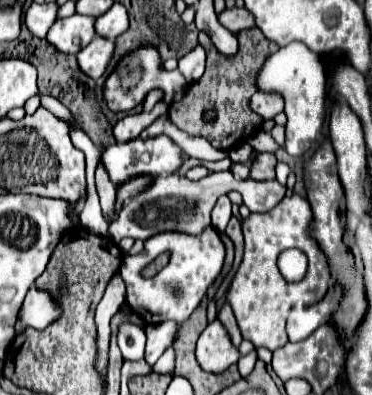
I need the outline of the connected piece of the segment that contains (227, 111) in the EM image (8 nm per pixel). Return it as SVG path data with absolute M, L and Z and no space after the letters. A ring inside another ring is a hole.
M257 27L240 31L237 38L239 42L237 55L226 57L217 51L207 33L199 32L198 41L206 50L207 56L205 75L197 83L187 87L181 101L169 107L169 117L181 131L193 137L205 137L215 149L221 151L237 147L239 143L247 141L261 129L263 119L259 115L253 115L253 111L249 111L249 97L255 93L253 79L261 69L261 63L267 59L267 55L279 49L277 43L266 39ZM207 109L217 111L217 121L213 123L203 121L203 113Z

